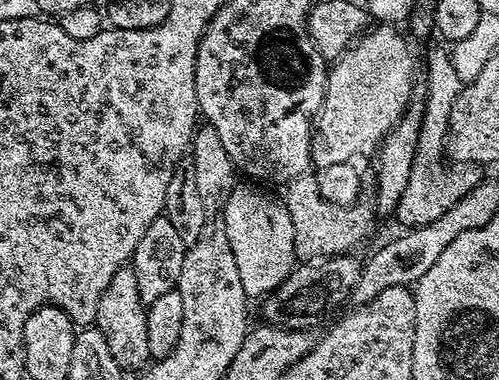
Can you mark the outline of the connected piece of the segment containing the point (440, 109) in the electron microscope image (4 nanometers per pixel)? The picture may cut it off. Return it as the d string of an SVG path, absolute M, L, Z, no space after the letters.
M446 48L433 50L427 57L427 106L421 109L415 162L409 171L409 183L405 183L405 191L393 210L403 227L433 223L433 219L445 215L445 211L449 211L449 207L453 207L453 203L463 198L481 179L478 168L456 167L445 160L447 120L453 111L453 103L459 98L460 88L450 52Z

